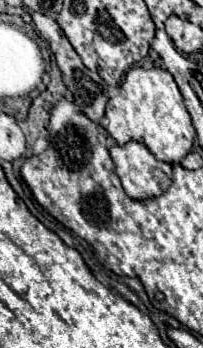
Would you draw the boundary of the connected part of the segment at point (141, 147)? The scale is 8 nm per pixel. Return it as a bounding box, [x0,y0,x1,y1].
[109,142,173,200]

